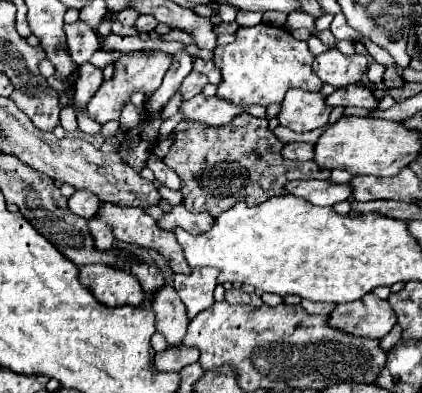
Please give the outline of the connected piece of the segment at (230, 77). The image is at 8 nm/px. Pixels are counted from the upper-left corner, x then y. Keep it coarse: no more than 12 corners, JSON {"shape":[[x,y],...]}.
{"shape":[[238,28],[214,50],[216,96],[280,104],[318,92],[314,54],[288,30]]}

